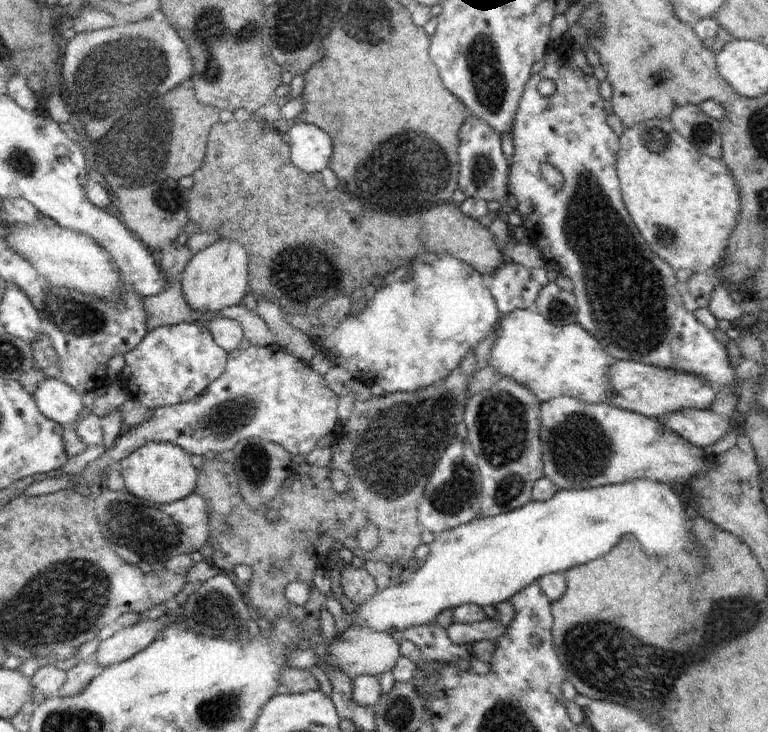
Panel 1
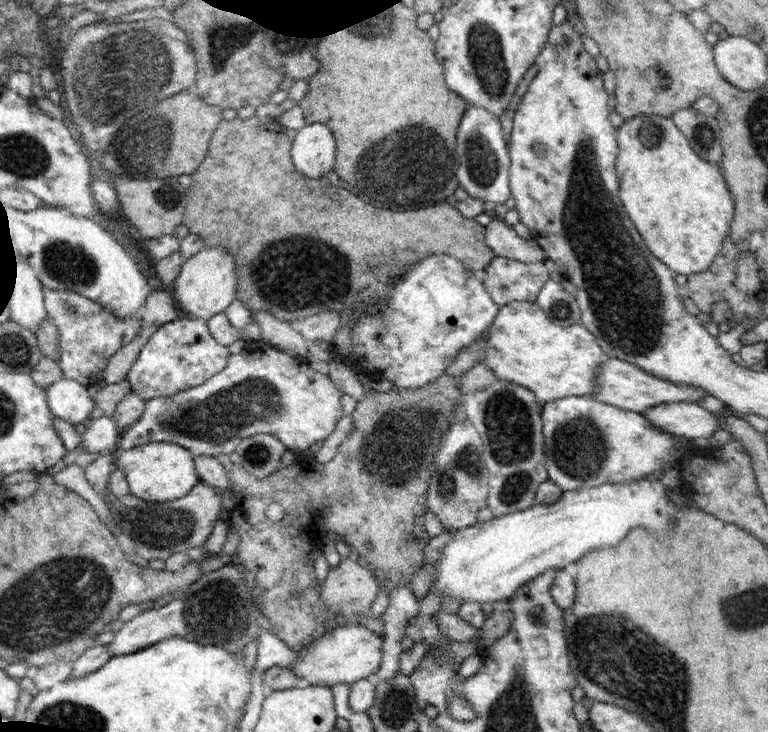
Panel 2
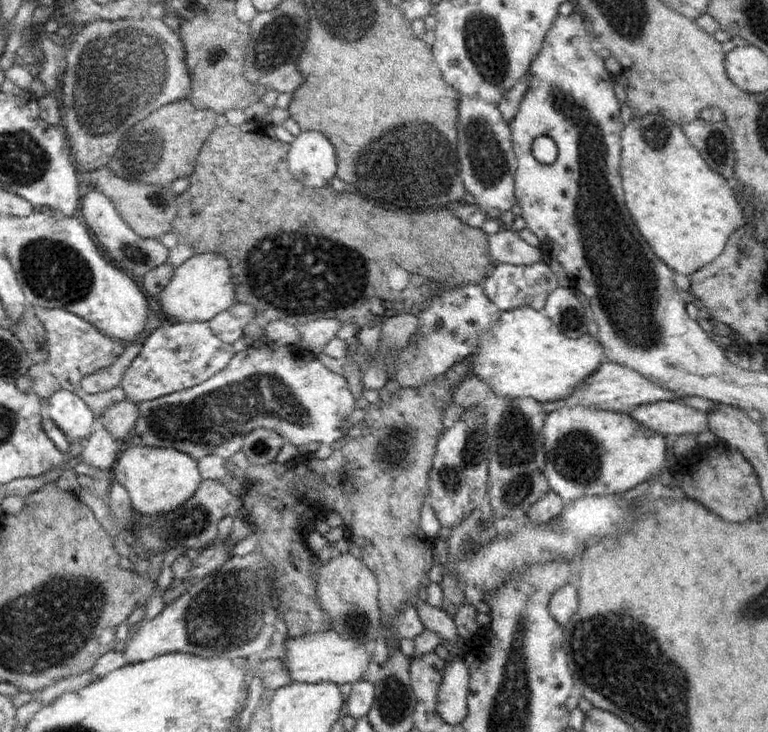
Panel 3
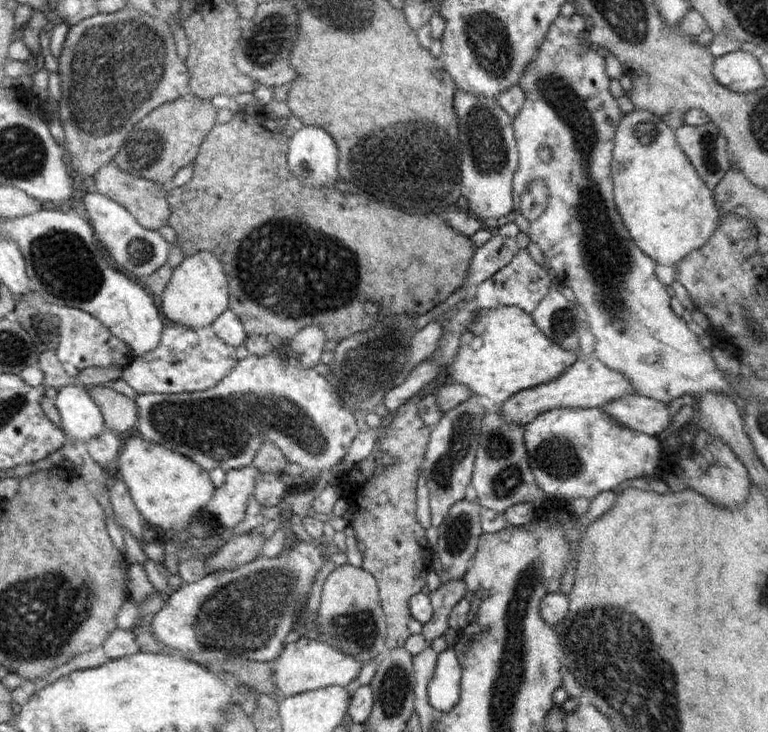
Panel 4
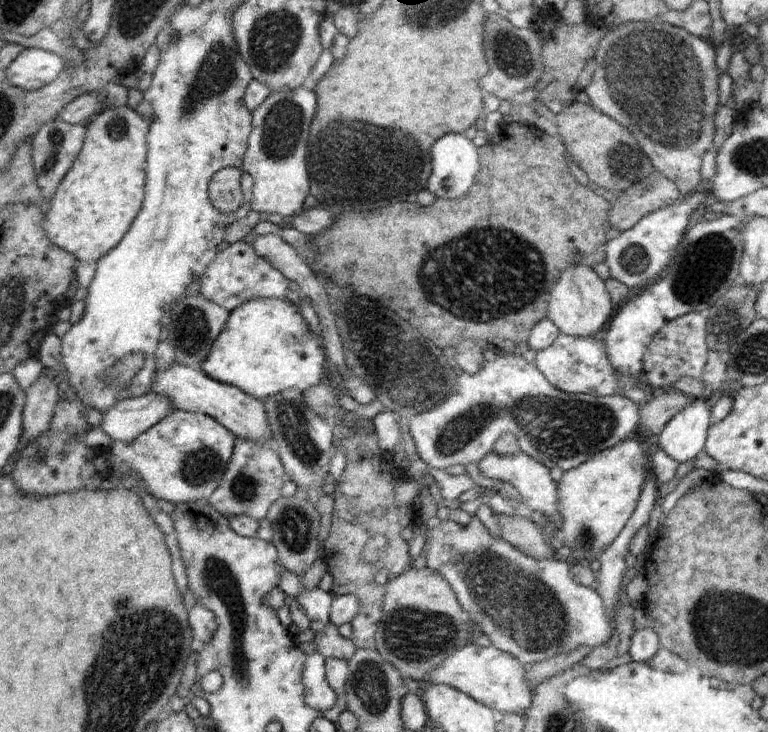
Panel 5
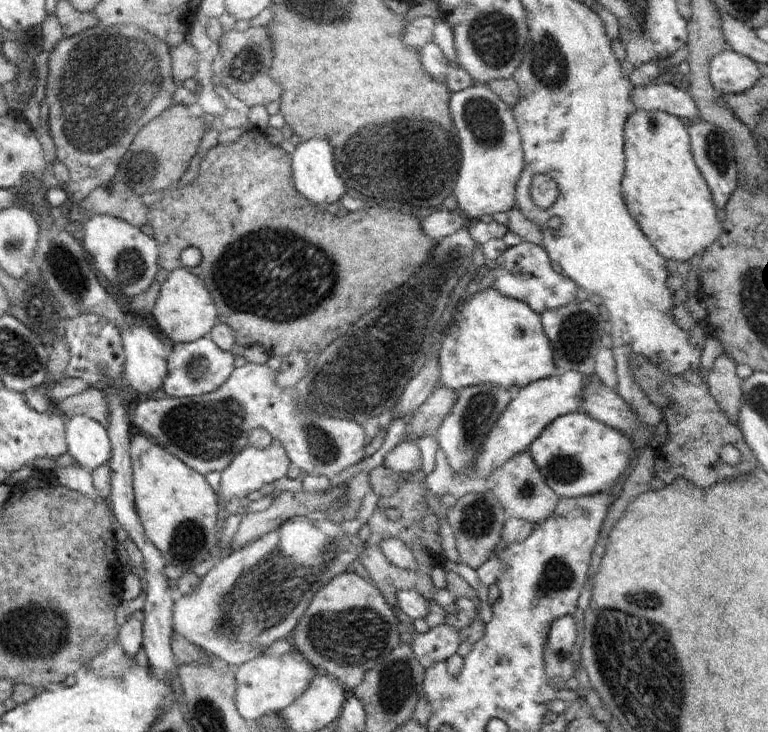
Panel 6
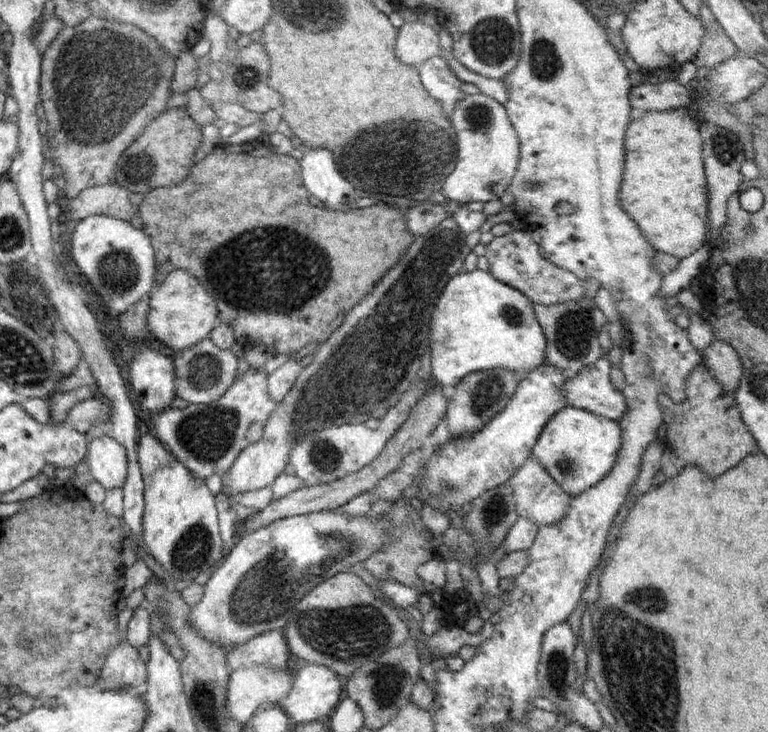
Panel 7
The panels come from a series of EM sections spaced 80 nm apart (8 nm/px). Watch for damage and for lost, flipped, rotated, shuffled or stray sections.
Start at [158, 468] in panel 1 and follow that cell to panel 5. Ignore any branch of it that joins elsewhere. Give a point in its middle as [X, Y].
[594, 501]

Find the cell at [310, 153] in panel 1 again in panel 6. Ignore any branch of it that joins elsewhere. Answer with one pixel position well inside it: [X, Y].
[314, 172]

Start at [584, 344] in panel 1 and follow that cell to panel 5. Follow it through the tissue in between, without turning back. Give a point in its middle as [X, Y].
[265, 347]

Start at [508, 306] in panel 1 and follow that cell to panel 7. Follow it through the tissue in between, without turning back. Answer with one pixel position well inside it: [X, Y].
[516, 260]

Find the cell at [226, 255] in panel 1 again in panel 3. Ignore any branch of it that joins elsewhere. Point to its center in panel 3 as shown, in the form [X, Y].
[202, 290]

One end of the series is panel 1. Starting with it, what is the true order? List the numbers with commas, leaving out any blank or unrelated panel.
1, 2, 3, 4, 5, 6, 7

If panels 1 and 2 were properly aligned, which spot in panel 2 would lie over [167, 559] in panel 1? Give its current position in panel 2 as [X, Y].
[166, 555]

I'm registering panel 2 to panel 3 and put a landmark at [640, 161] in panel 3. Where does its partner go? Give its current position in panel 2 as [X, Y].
[634, 157]

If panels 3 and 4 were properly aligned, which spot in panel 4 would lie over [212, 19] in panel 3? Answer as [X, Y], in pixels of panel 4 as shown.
[213, 8]

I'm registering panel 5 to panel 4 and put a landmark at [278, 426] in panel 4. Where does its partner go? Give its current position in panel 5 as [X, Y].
[496, 420]

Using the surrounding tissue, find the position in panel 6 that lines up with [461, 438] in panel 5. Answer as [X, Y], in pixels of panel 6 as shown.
[306, 438]

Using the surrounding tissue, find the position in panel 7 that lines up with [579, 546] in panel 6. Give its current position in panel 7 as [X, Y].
[584, 546]

